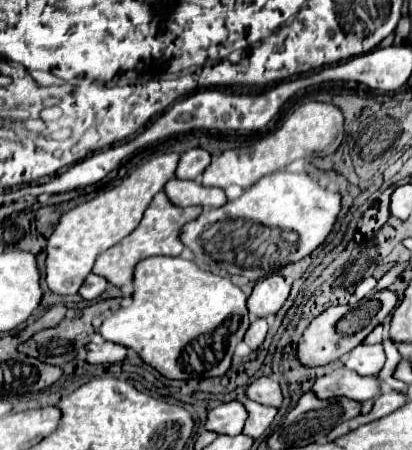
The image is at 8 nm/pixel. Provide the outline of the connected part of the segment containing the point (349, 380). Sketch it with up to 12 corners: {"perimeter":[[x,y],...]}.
{"perimeter":[[342,367],[320,377],[312,391],[322,401],[366,401],[380,395],[374,377]]}

